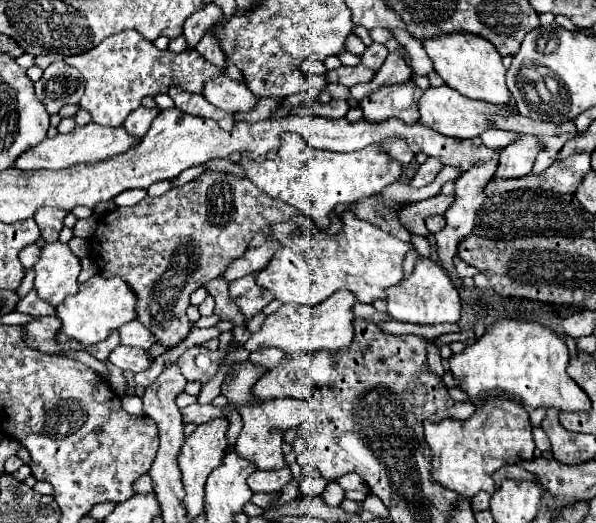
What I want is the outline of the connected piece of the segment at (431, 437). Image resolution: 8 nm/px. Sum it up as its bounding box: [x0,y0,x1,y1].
[425,397,533,496]

